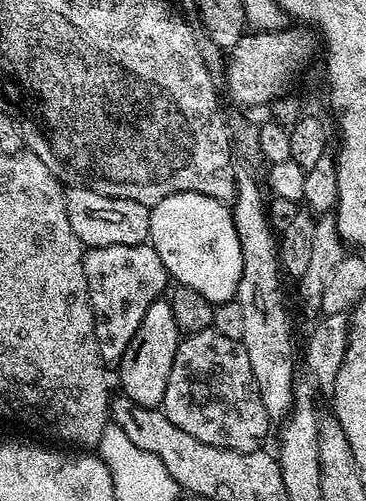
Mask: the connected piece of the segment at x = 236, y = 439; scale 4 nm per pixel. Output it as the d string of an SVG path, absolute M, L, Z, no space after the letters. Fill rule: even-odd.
M213 327L179 339L168 390L164 390L160 408L173 424L201 444L231 448L234 452L255 451L272 425L241 339L225 337Z

